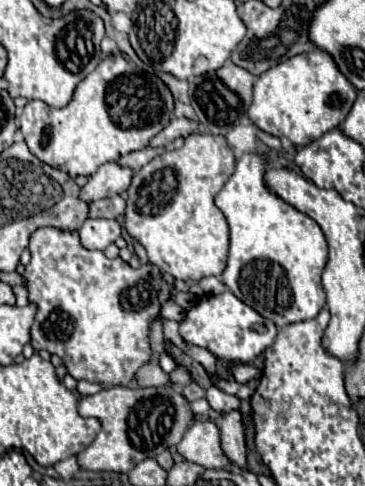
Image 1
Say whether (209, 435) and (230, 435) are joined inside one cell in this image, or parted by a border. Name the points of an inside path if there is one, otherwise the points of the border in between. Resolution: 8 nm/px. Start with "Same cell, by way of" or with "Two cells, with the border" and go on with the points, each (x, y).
Two cells, with the border (216, 422), (220, 431), (220, 442), (223, 451), (225, 452), (225, 455), (227, 455), (227, 457), (231, 460), (232, 467)

